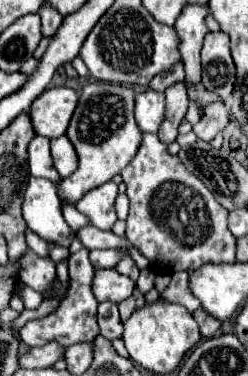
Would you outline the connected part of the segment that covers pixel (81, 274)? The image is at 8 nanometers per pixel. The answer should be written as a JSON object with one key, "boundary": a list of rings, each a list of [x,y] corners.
{"boundary":[[[82,248],[80,252],[72,254],[68,258],[68,268],[70,268],[70,276],[72,280],[76,280],[76,284],[72,284],[72,292],[68,292],[68,300],[64,300],[64,304],[60,304],[60,308],[44,318],[38,320],[30,320],[26,326],[20,328],[20,340],[26,342],[28,346],[44,346],[46,342],[60,342],[64,348],[78,344],[78,342],[92,342],[98,334],[98,322],[96,322],[96,306],[98,300],[92,294],[92,278],[94,278],[94,268],[88,260],[88,250]]]}

